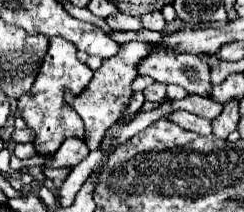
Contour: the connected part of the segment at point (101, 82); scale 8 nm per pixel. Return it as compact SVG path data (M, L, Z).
M131 41L121 45L119 53L113 55L111 59L105 59L103 65L93 73L93 79L89 83L89 87L85 87L79 95L71 97L71 107L81 115L81 119L85 121L85 143L89 145L89 149L97 149L105 131L121 117L121 113L127 109L127 103L133 95L131 91L131 81L137 77L135 65L149 53L149 47L145 43L139 41Z

